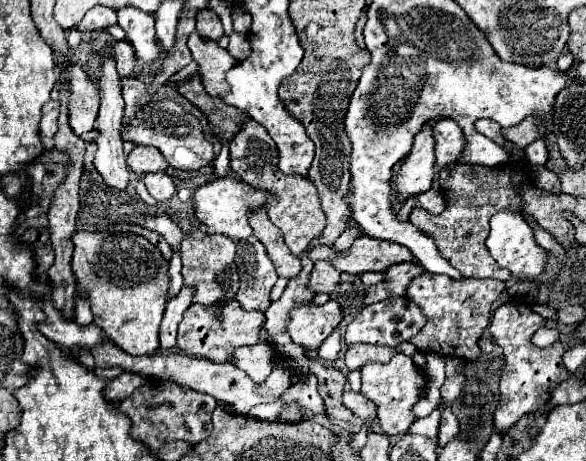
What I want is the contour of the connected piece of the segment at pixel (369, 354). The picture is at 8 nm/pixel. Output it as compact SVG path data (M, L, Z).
M400 343L398 347L378 347L378 345L350 345L346 349L344 361L346 367L352 369L360 369L362 365L370 363L370 361L378 361L378 363L388 363L392 359L392 355L396 353L404 353L404 355L412 355L416 351L416 347L412 343Z

